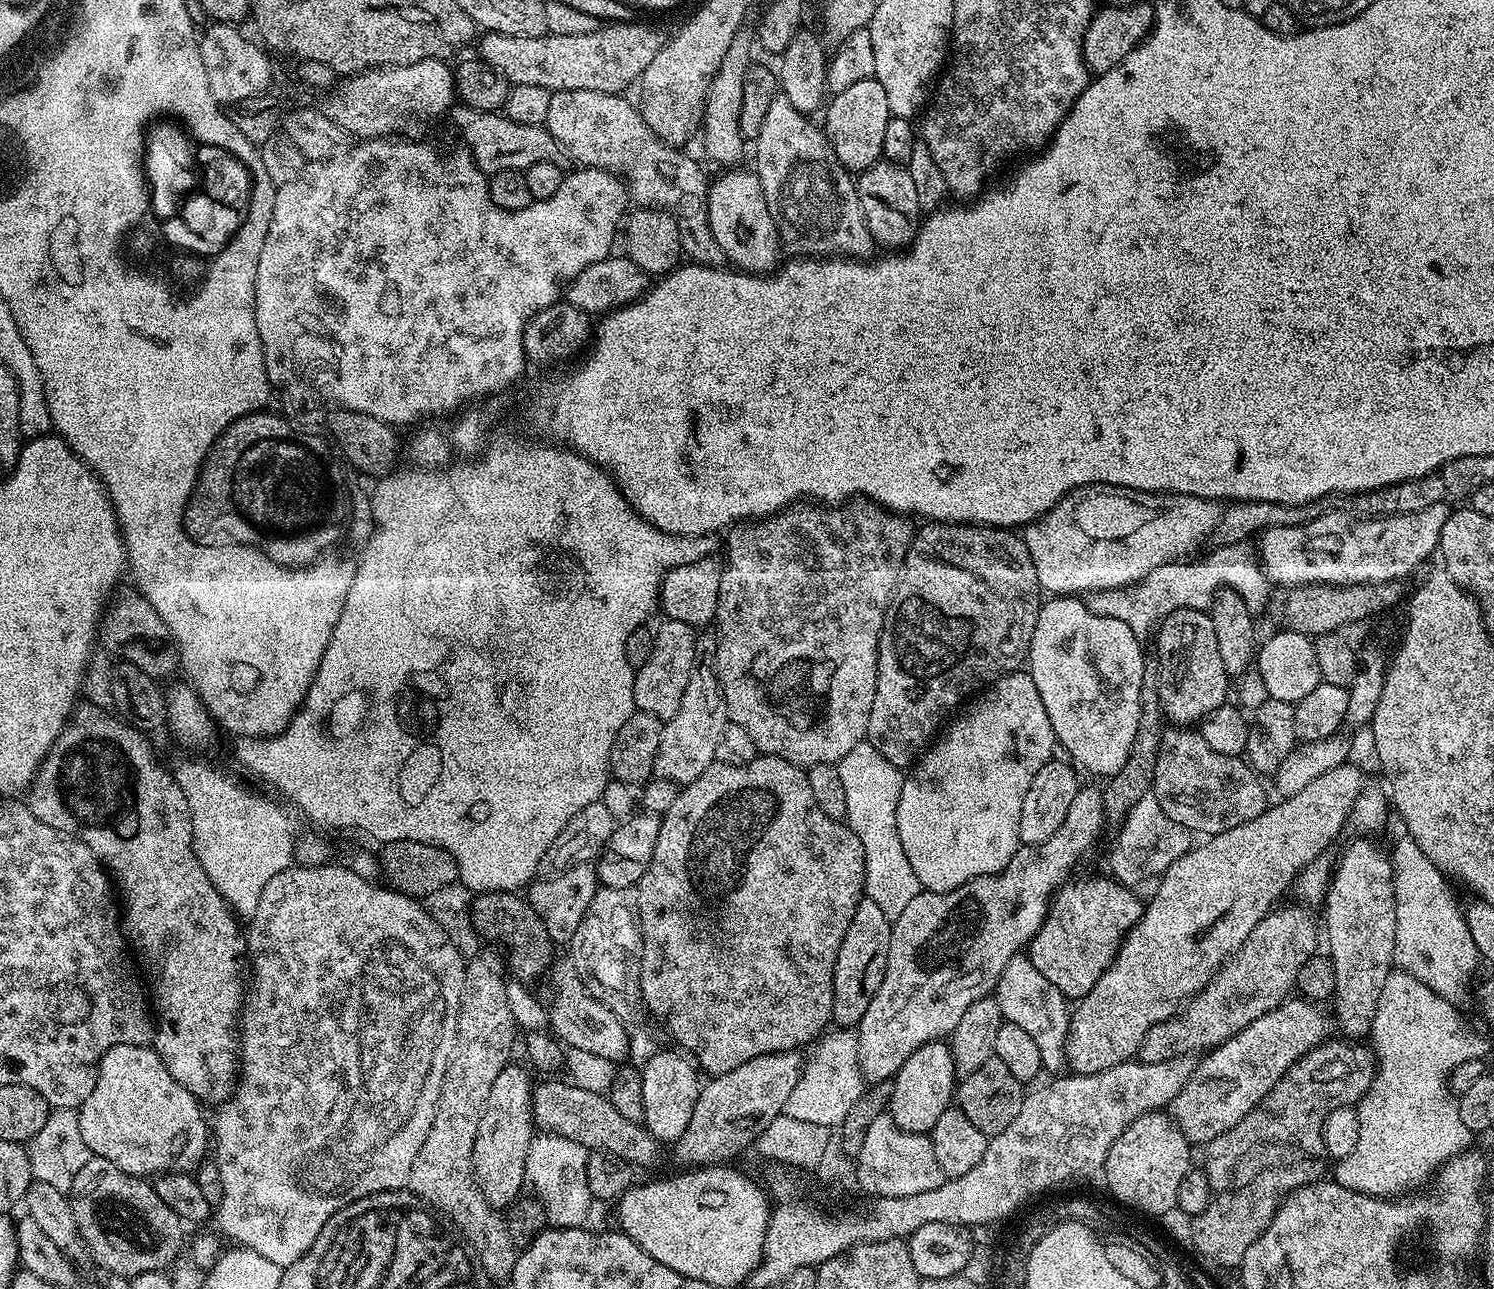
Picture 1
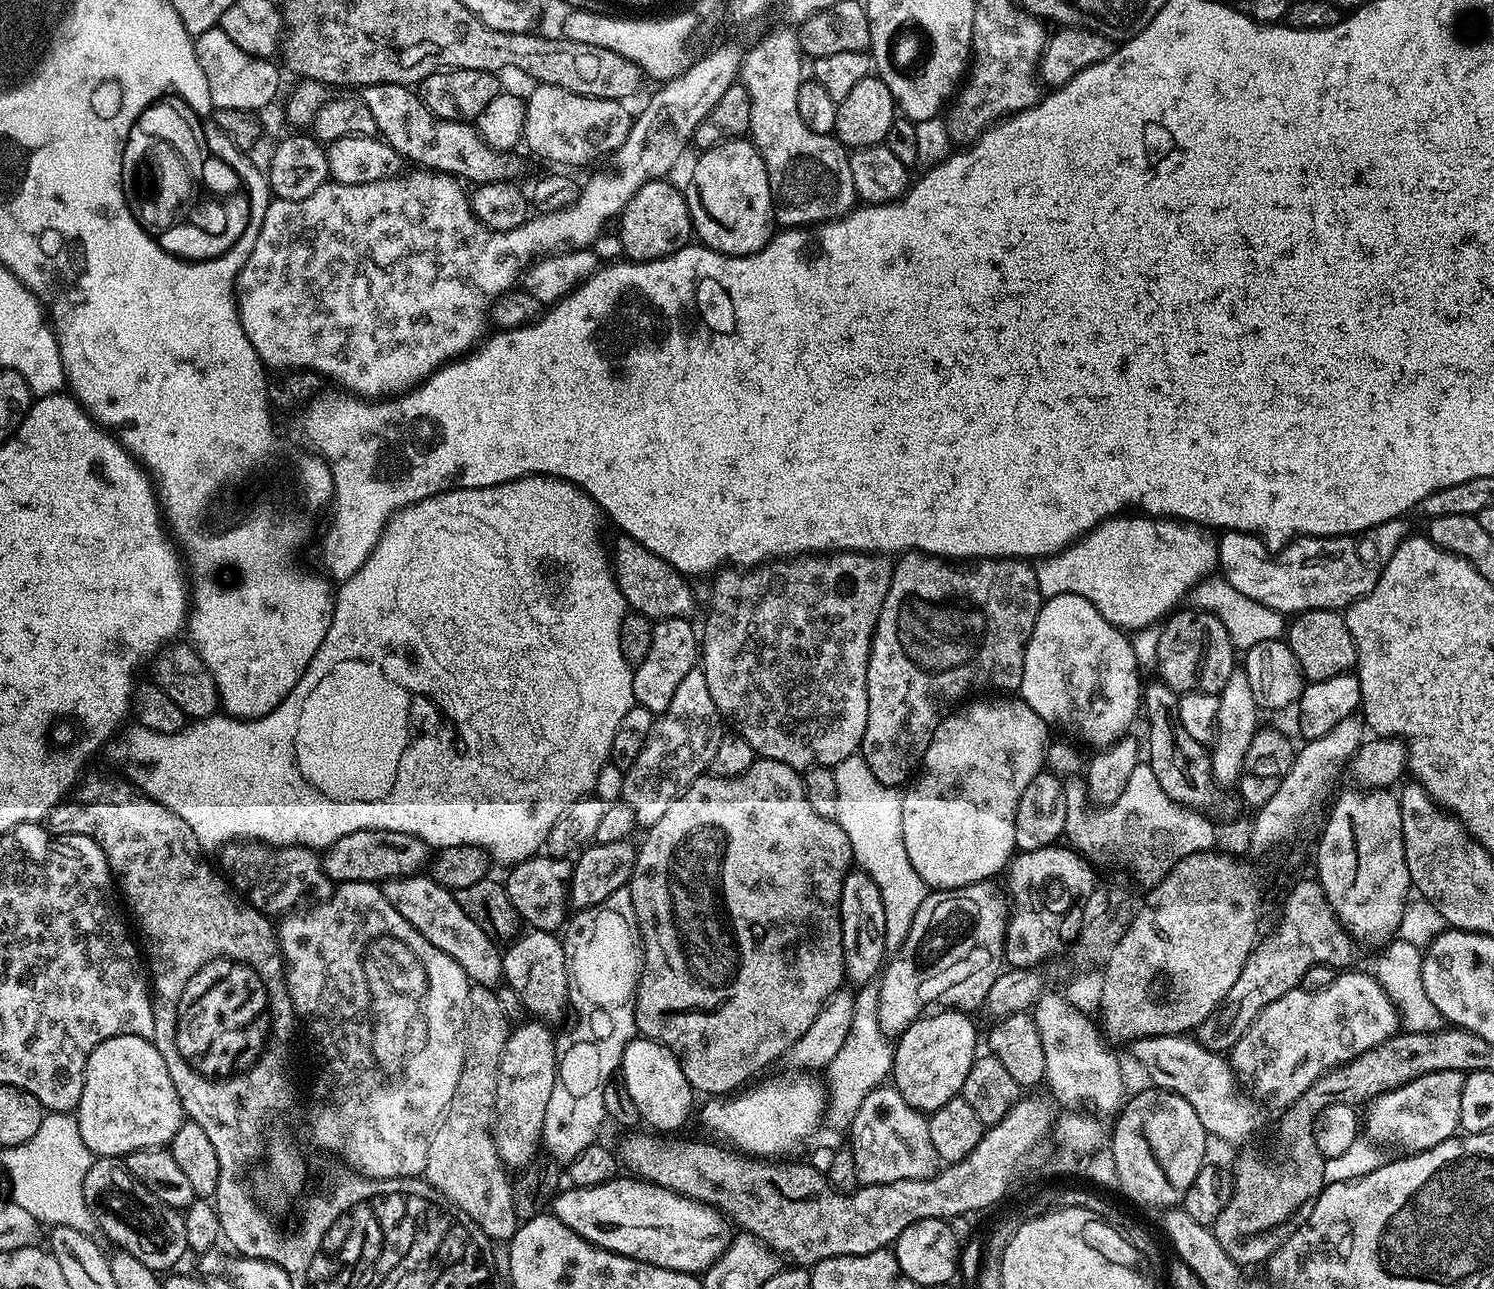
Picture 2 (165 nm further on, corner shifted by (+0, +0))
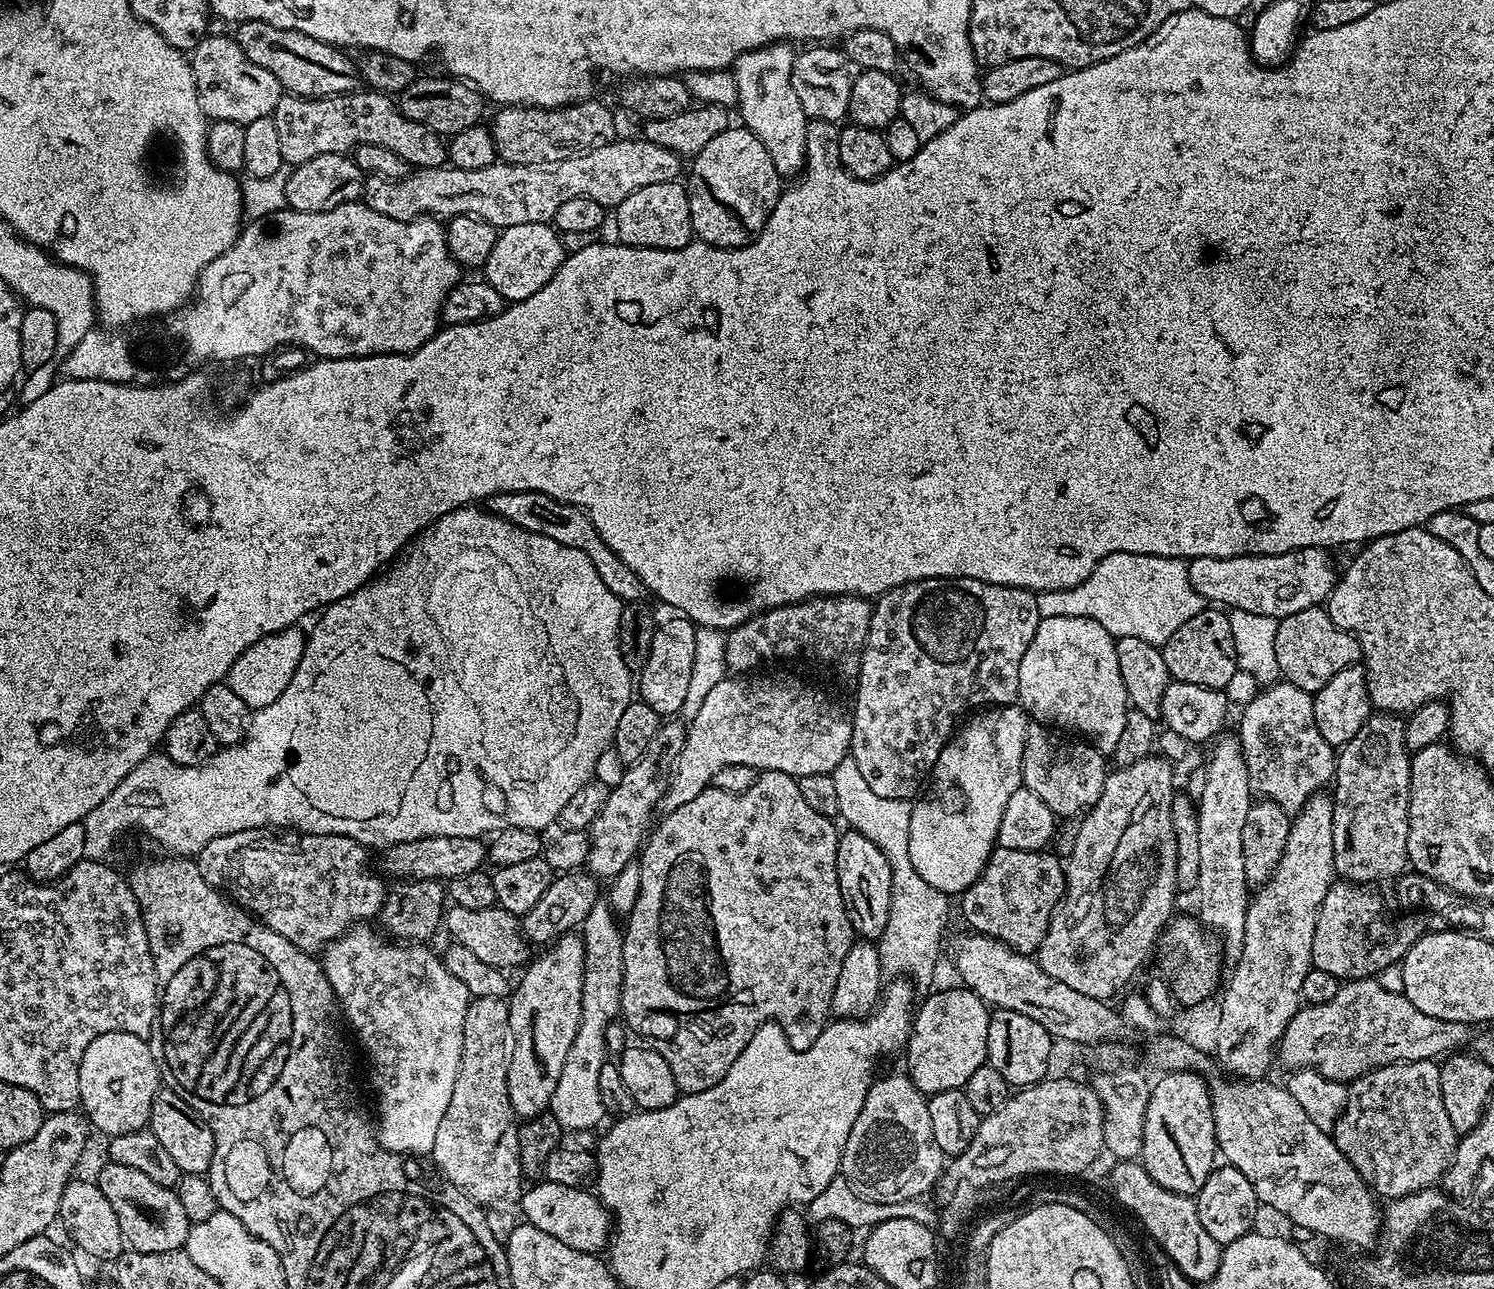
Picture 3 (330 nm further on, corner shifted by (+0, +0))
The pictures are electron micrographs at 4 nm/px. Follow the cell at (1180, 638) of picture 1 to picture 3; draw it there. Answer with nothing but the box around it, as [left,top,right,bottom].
[1162,606,1237,689]

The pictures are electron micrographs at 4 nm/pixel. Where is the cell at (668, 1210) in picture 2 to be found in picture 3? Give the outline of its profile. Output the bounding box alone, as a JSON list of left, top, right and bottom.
[522,1179,614,1253]

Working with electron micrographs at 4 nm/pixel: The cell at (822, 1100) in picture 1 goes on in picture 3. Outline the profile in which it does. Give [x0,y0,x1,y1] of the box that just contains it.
[830,758,949,978]

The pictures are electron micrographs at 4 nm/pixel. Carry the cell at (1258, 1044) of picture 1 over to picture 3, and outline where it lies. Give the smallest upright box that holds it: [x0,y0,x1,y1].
[1278,979,1473,1082]

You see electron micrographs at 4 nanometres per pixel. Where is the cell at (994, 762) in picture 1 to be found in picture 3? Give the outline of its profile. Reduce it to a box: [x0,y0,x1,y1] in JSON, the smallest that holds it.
[910,704,1030,894]

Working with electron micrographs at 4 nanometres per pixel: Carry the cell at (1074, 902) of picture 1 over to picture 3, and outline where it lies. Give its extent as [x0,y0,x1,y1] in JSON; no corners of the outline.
[959,846,1065,953]

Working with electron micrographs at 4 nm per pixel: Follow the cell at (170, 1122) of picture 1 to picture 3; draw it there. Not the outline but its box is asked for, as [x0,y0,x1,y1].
[78,1032,162,1138]

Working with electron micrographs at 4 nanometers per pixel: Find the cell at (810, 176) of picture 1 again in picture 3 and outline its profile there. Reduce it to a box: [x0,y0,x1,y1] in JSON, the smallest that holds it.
[734,42,810,178]

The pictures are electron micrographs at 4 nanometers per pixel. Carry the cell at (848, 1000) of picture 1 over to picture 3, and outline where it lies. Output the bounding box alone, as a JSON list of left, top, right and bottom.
[836,830,892,942]

